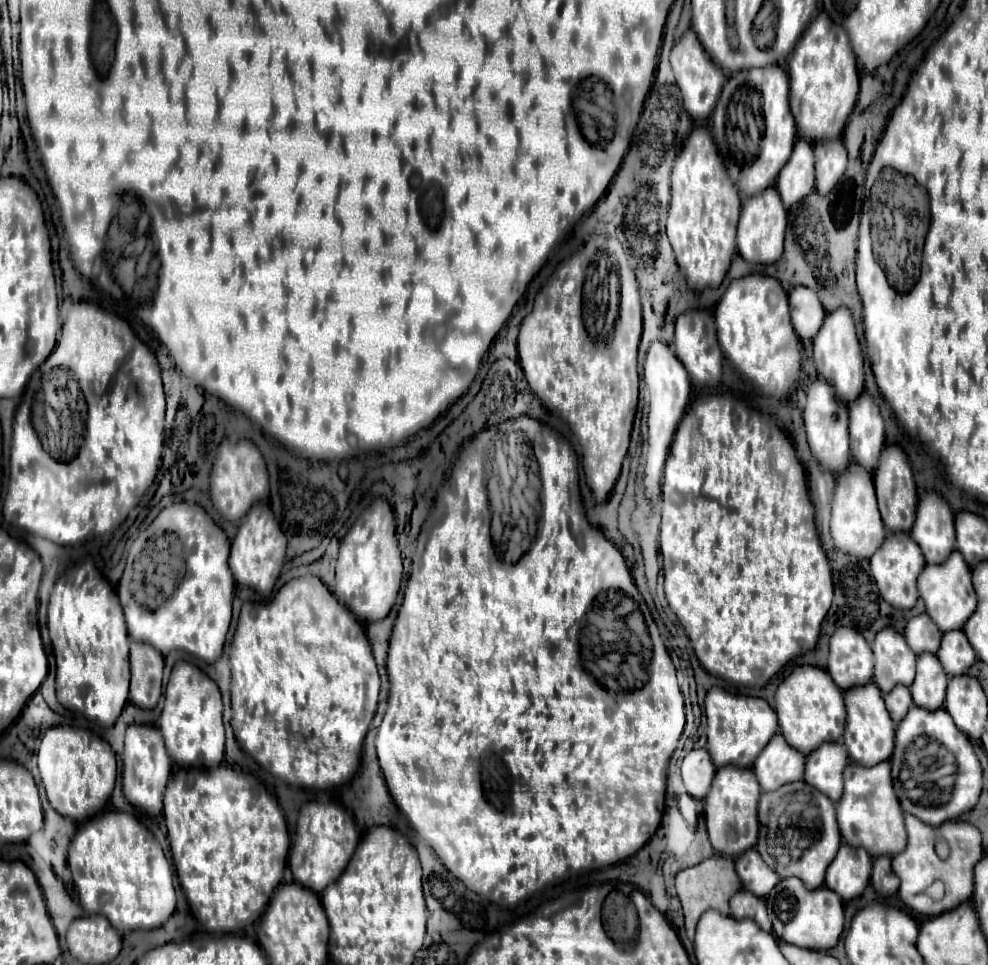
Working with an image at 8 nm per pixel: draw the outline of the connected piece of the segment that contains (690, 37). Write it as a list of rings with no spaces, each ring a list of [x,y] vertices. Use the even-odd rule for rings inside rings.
[[[691,29],[685,31],[683,37],[673,45],[673,49],[671,49],[671,67],[673,67],[677,85],[679,85],[681,95],[683,95],[685,111],[693,117],[693,121],[705,123],[709,119],[711,111],[715,109],[719,93],[725,85],[725,73],[707,57],[707,53],[699,45],[699,39],[695,37],[695,33]]]

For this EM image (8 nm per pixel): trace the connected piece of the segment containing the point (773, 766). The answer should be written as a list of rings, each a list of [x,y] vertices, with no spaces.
[[[775,733],[775,737],[759,753],[753,765],[753,771],[757,775],[759,785],[763,785],[763,791],[777,789],[787,781],[803,779],[803,769],[805,755],[797,749],[791,749],[791,745],[787,745],[781,733]]]

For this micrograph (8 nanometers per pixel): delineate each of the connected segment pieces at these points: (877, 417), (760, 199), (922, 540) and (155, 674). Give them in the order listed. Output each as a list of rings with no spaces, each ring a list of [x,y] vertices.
[[[867,391],[849,403],[849,435],[853,461],[873,469],[885,445],[885,429],[879,407]]]
[[[767,187],[763,193],[747,197],[743,201],[739,225],[737,225],[737,249],[749,263],[777,263],[783,253],[783,237],[787,229],[787,211],[775,187]]]
[[[927,489],[919,497],[919,509],[917,509],[915,525],[911,529],[911,537],[921,547],[927,563],[943,563],[949,557],[949,553],[955,549],[955,517],[949,503],[937,491]]]
[[[131,641],[131,693],[129,701],[143,709],[153,709],[161,697],[163,655],[147,645]]]

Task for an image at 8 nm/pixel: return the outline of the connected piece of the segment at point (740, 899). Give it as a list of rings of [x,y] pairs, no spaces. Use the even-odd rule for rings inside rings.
[[[741,889],[731,897],[731,915],[735,919],[753,919],[763,931],[771,931],[771,919],[767,913],[767,905],[761,897],[751,891]]]

